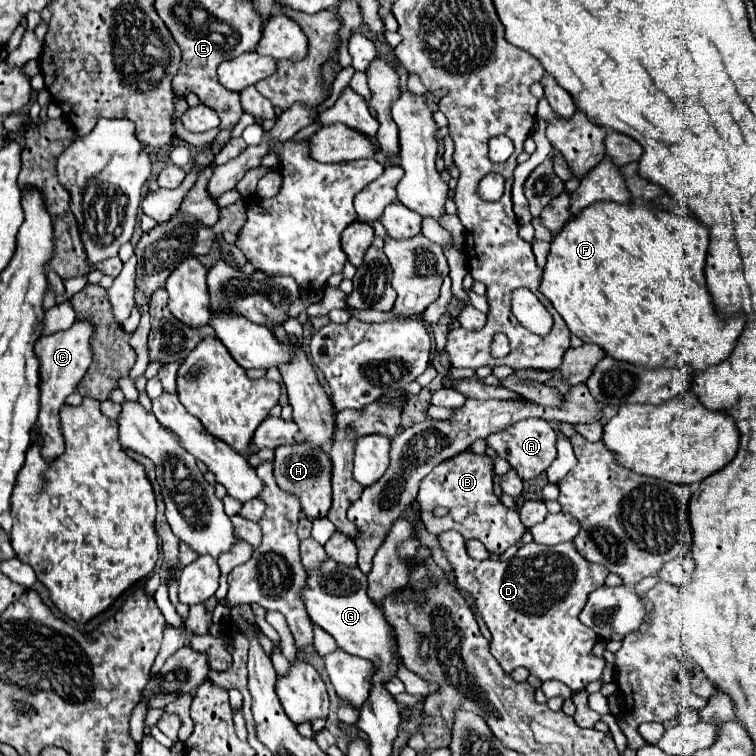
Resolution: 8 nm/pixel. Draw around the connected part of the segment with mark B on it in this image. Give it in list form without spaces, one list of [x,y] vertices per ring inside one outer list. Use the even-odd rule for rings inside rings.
[[[466,449],[464,453],[458,453],[452,459],[442,461],[436,465],[420,483],[420,491],[416,501],[422,509],[422,521],[426,529],[432,535],[438,535],[442,531],[454,529],[466,539],[478,539],[484,543],[484,547],[490,553],[504,553],[510,545],[514,545],[526,527],[520,523],[518,513],[504,507],[498,497],[494,495],[492,487],[494,479],[494,465],[488,455],[478,455],[472,449]],[[436,507],[448,509],[448,515],[436,517]]]

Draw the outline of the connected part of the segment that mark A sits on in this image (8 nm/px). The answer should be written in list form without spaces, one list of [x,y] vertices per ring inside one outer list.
[[[524,419],[500,433],[494,433],[486,441],[488,441],[488,447],[492,447],[500,457],[504,457],[514,467],[518,477],[526,481],[526,479],[538,477],[542,471],[550,467],[550,463],[556,457],[556,439],[558,439],[558,433],[552,429],[552,425],[546,419]]]

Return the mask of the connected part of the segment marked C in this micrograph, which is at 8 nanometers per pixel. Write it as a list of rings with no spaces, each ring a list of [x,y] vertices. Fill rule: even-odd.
[[[76,319],[74,325],[66,331],[58,331],[52,335],[42,335],[36,341],[36,355],[40,357],[40,415],[36,421],[36,433],[42,433],[46,439],[44,457],[52,459],[64,451],[64,435],[60,427],[60,407],[64,405],[66,397],[76,391],[76,385],[88,371],[94,351],[92,339],[96,333],[96,325],[90,319]]]

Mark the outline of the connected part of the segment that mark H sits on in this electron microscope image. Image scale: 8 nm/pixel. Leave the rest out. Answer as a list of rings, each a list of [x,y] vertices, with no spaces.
[[[308,443],[278,447],[276,449],[276,459],[274,459],[274,473],[276,473],[278,485],[284,487],[284,491],[300,497],[302,511],[310,519],[326,517],[326,513],[330,509],[330,503],[332,503],[332,483],[330,483],[332,463],[330,463],[328,453],[316,451],[316,447],[312,447]]]

